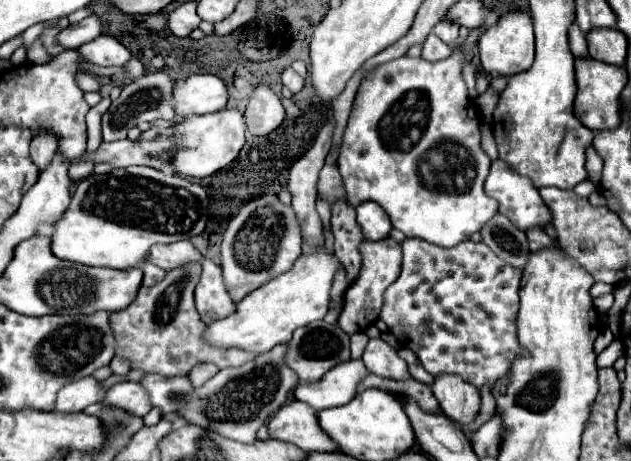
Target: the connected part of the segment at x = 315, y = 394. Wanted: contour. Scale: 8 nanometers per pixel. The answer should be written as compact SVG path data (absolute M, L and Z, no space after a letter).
M348 360L338 368L332 368L314 382L300 382L294 388L294 398L300 402L310 404L316 412L324 408L334 408L350 402L358 388L358 380L366 376L366 366L362 360Z

